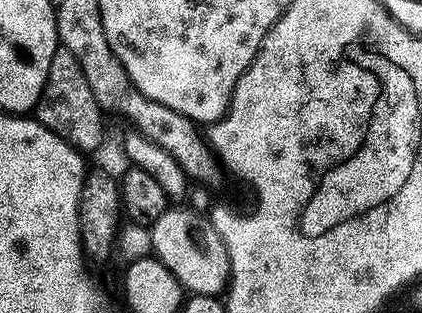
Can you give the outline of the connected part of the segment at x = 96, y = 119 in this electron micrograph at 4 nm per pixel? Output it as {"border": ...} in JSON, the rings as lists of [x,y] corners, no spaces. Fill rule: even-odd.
{"border":[[[58,47],[55,51],[55,59],[51,59],[51,71],[47,71],[47,83],[43,87],[40,99],[35,106],[35,120],[47,131],[59,135],[70,147],[82,154],[90,155],[105,141],[105,117],[101,104],[95,99],[95,91],[91,91],[91,83],[87,83],[87,75],[83,75],[83,67],[79,67],[79,59],[71,55],[71,51],[64,47]]]}

